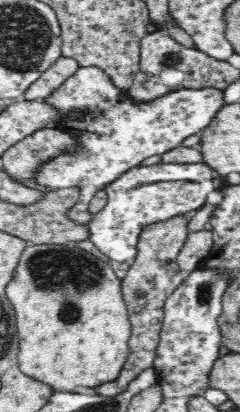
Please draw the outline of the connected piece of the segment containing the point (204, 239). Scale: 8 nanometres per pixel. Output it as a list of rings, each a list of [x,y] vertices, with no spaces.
[[[201,230],[192,232],[188,235],[186,244],[181,248],[176,258],[179,268],[183,270],[194,271],[199,268],[199,264],[210,253],[214,246],[212,232]]]

